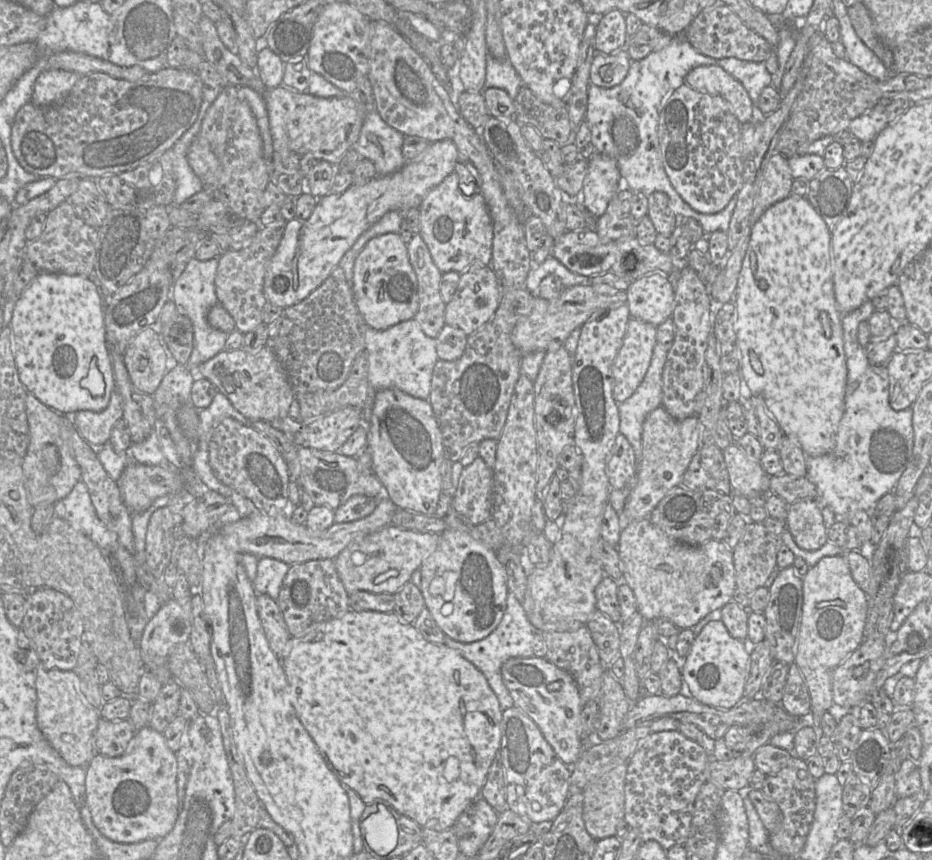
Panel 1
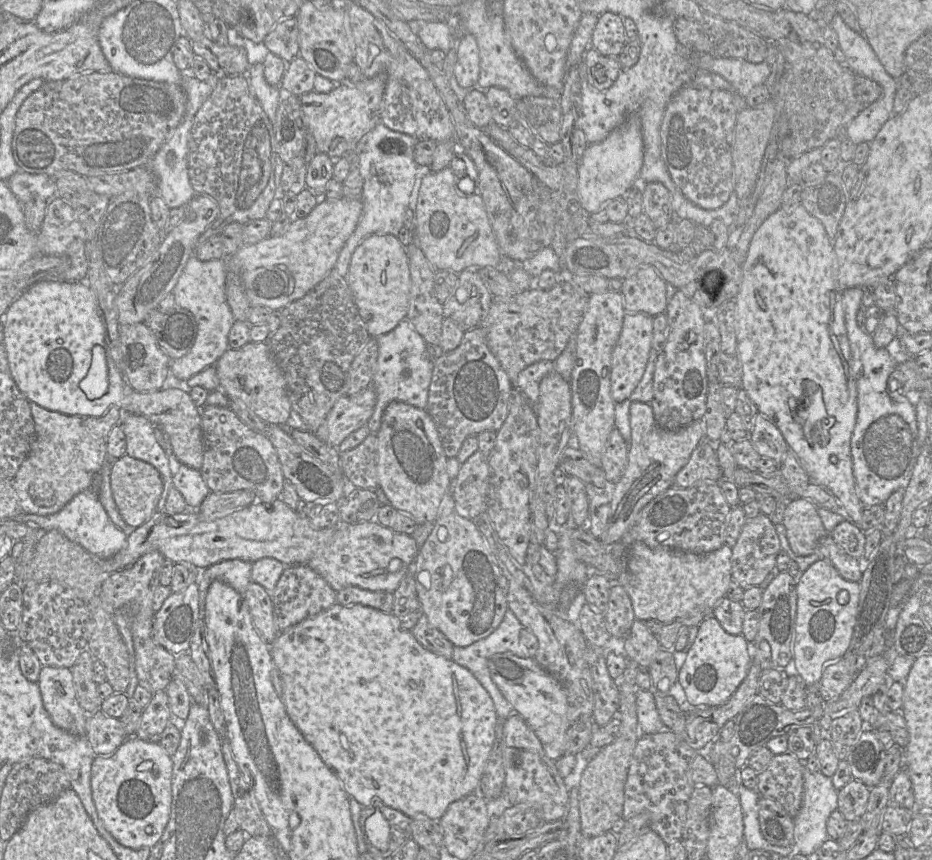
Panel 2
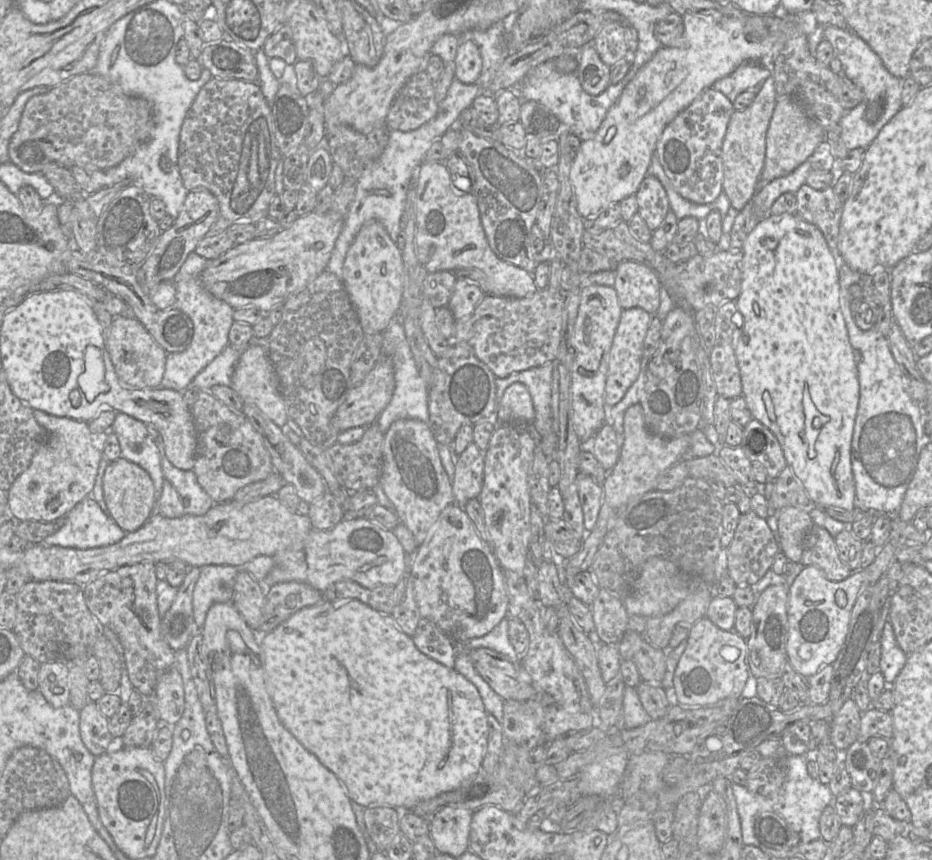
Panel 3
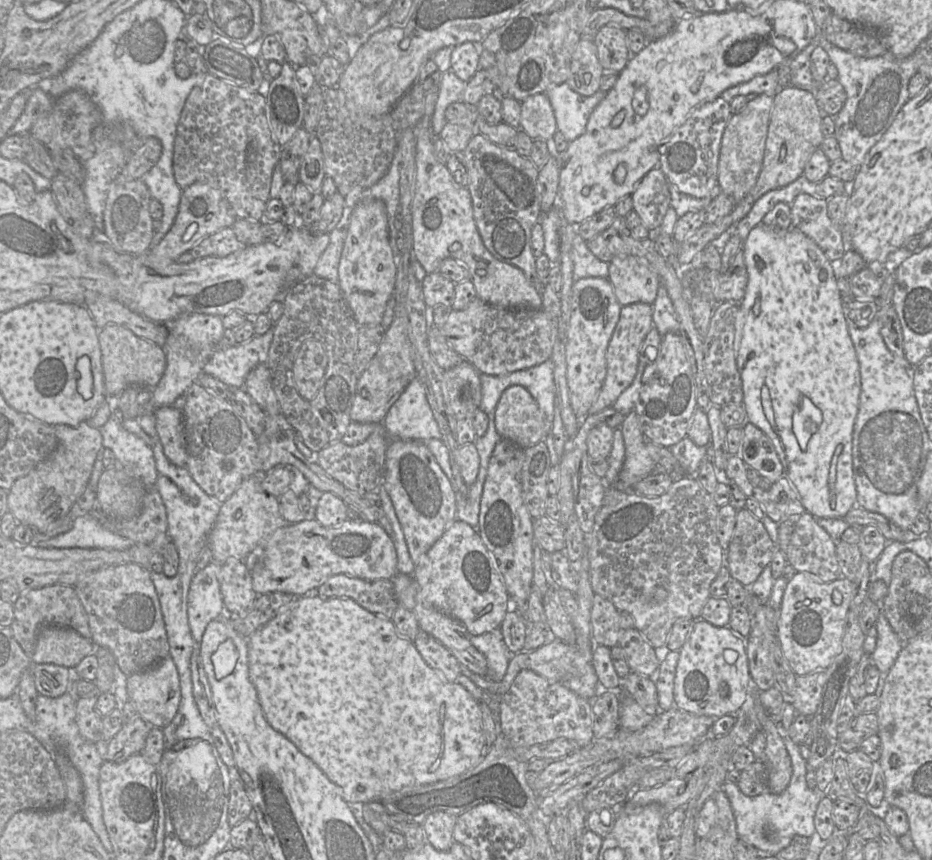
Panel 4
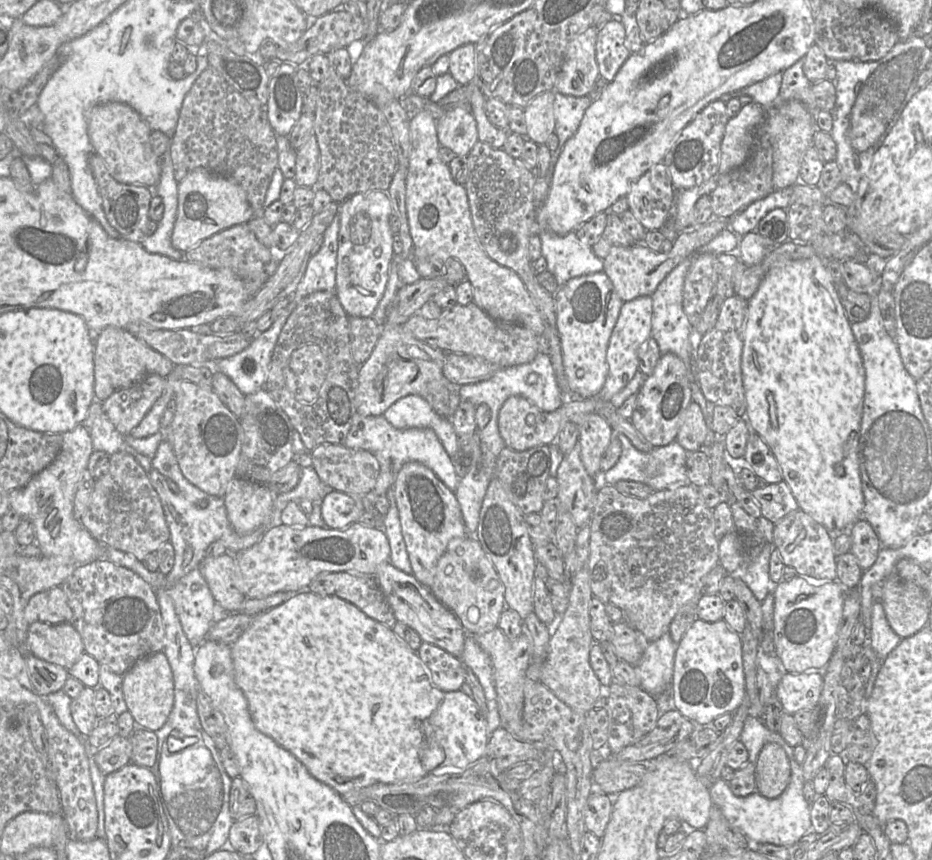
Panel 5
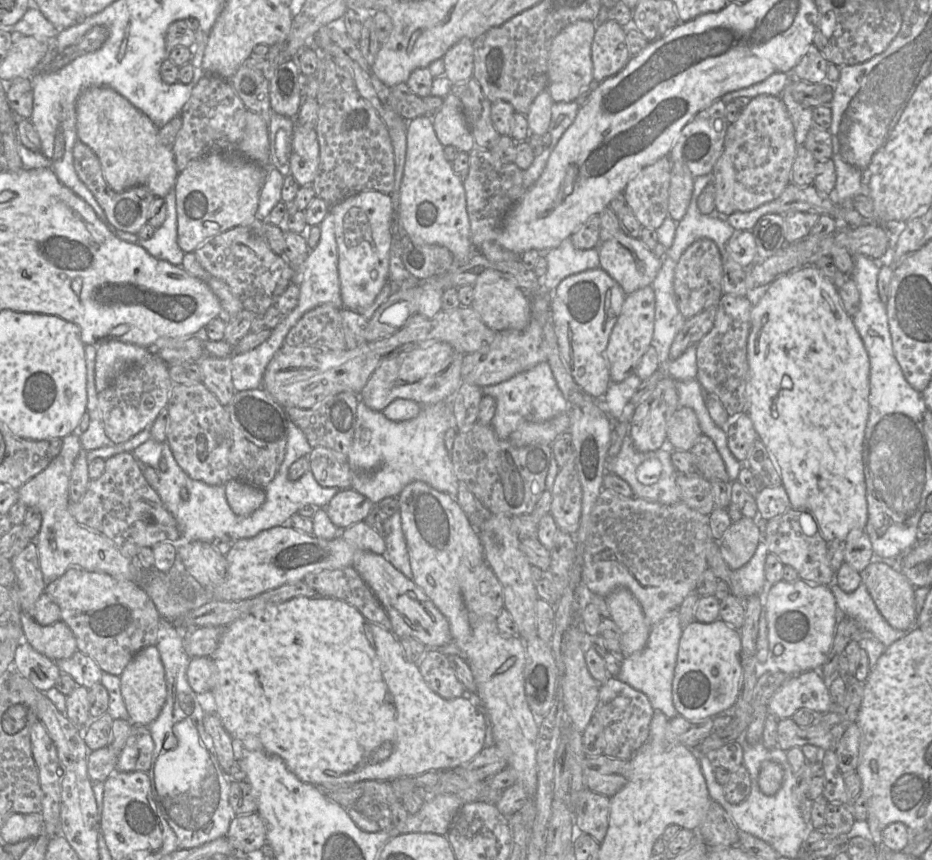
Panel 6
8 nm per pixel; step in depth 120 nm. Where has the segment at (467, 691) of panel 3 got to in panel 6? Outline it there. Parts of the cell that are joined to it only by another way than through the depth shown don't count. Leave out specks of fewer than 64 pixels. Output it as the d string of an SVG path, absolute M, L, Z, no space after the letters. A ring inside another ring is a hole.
M299 596L283 603L268 604L224 627L217 648L210 655L212 672L209 686L216 703L216 714L232 738L242 741L249 734L257 736L264 751L281 758L301 781L314 786L362 780L393 780L429 771L453 770L467 764L484 748L486 725L481 702L464 697L445 699L431 690L423 679L418 664L406 659L399 640L391 630L369 621L357 608L341 599Z

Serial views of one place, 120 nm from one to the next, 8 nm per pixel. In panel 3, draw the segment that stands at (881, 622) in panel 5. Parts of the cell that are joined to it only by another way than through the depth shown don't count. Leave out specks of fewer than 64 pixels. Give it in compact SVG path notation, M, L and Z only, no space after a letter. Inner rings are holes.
M886 621L880 639L880 671L888 685L894 685L907 665L909 655L899 647L891 621Z

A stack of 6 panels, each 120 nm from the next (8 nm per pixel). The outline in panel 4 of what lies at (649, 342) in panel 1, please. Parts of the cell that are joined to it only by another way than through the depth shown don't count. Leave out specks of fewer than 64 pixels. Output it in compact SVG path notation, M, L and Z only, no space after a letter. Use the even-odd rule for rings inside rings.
M638 302L622 306L620 318L606 351L606 379L588 415L597 414L612 407L618 397L631 385L640 362L640 347L653 326L653 306L651 304Z

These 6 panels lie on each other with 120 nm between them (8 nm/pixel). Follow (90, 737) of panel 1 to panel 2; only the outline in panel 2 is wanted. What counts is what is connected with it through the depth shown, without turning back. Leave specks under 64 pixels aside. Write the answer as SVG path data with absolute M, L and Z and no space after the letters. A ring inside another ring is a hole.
M42 666L37 685L54 725L71 734L85 735L88 714L77 700L70 668Z

